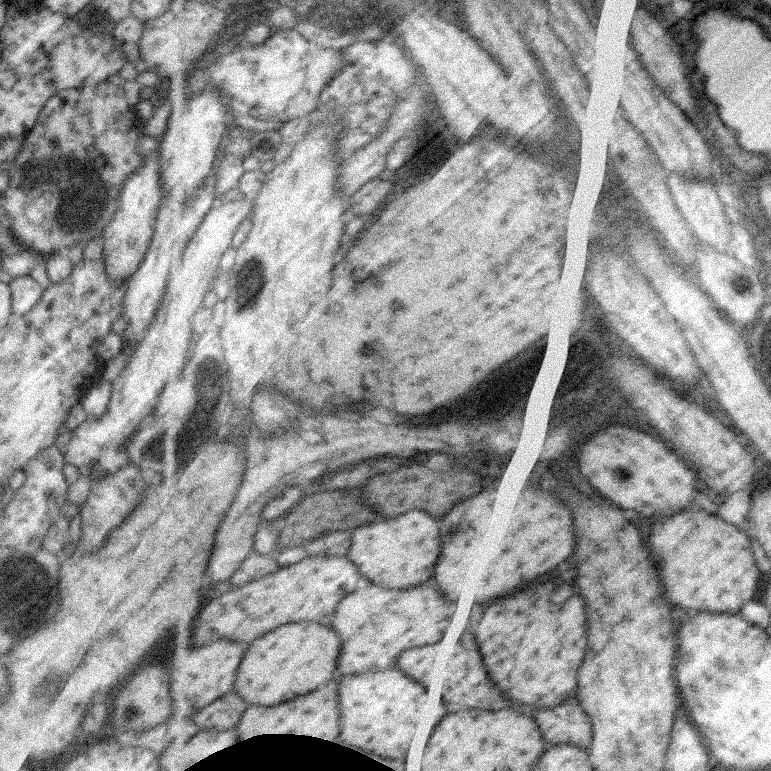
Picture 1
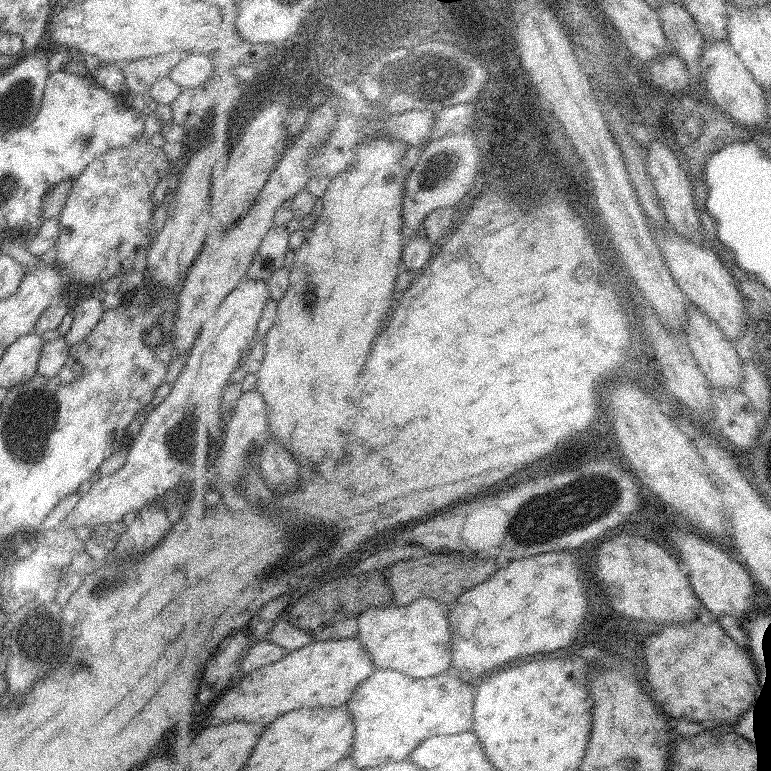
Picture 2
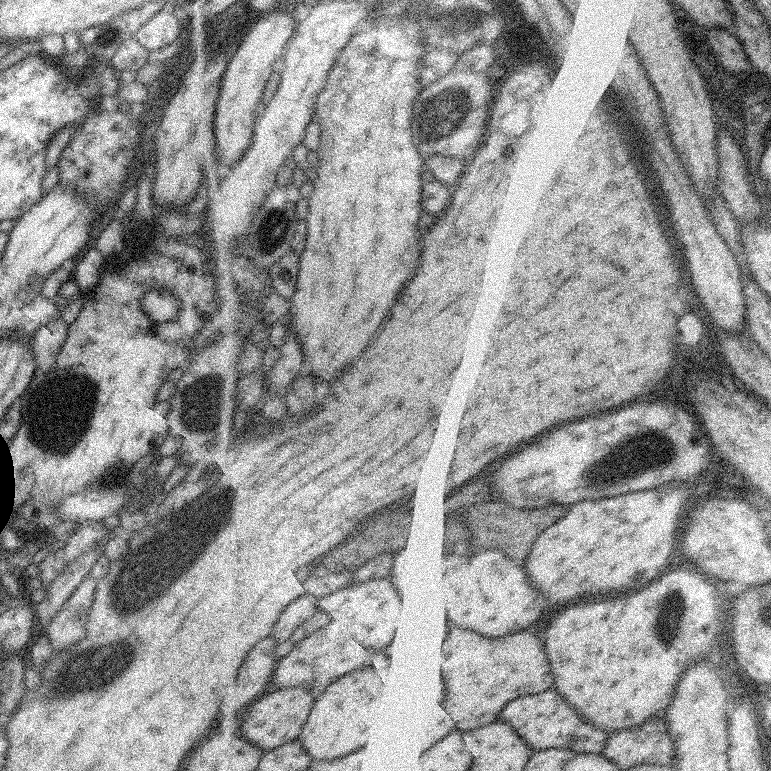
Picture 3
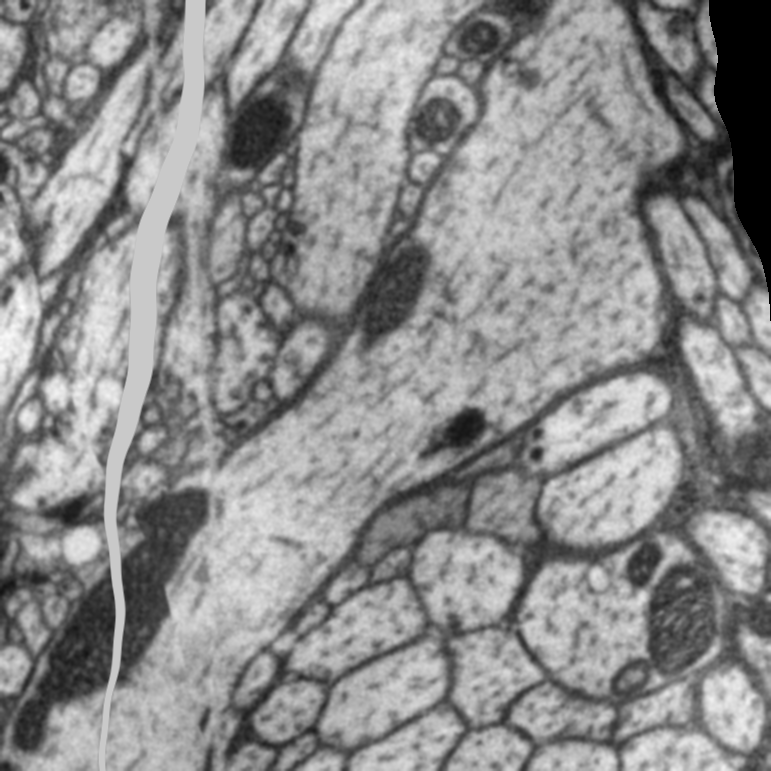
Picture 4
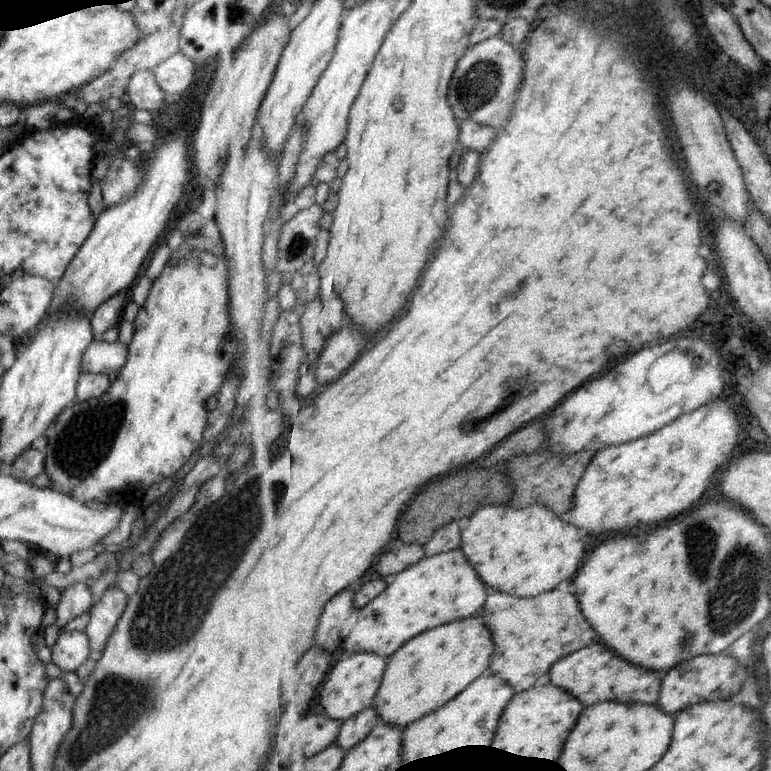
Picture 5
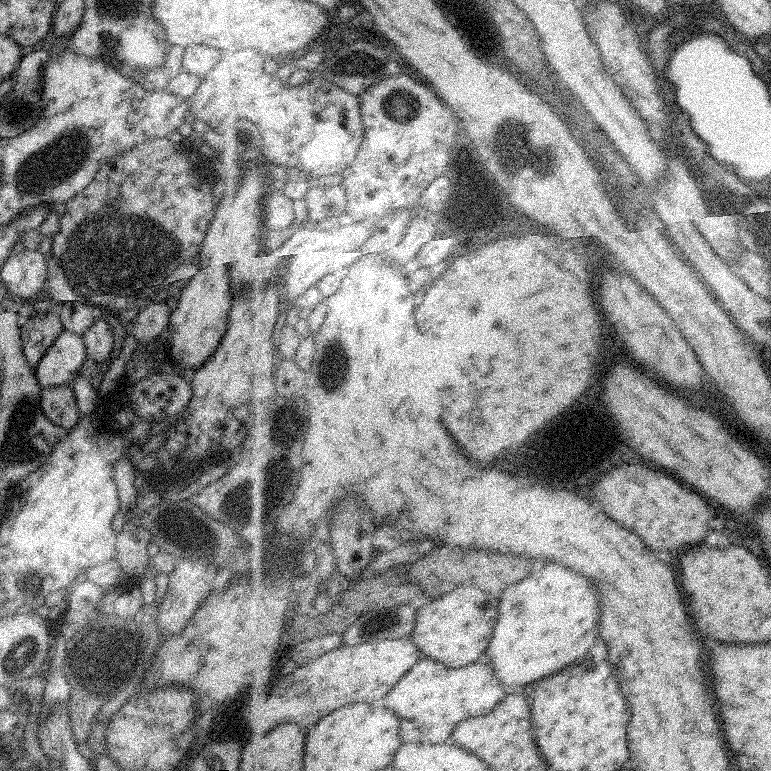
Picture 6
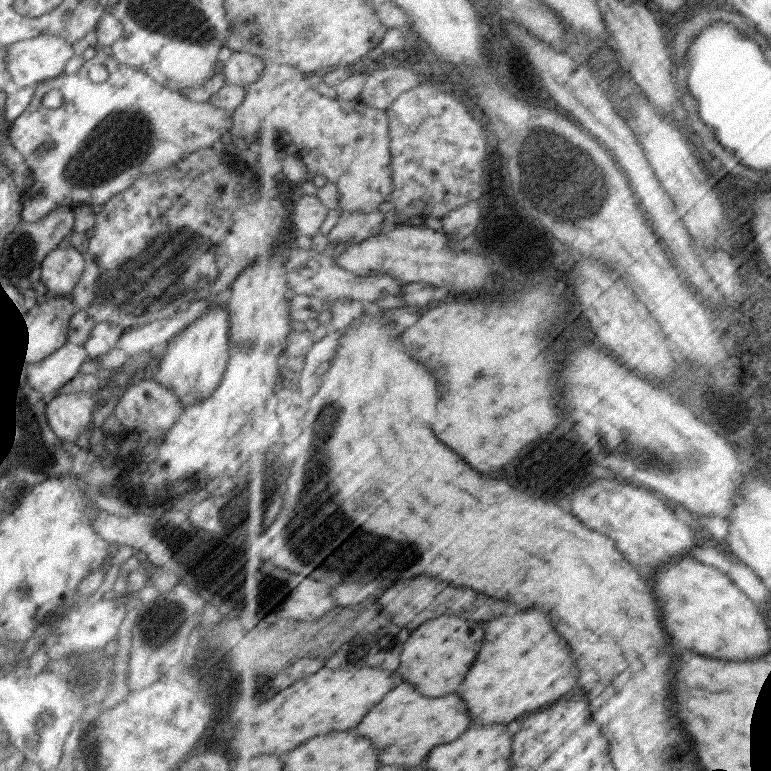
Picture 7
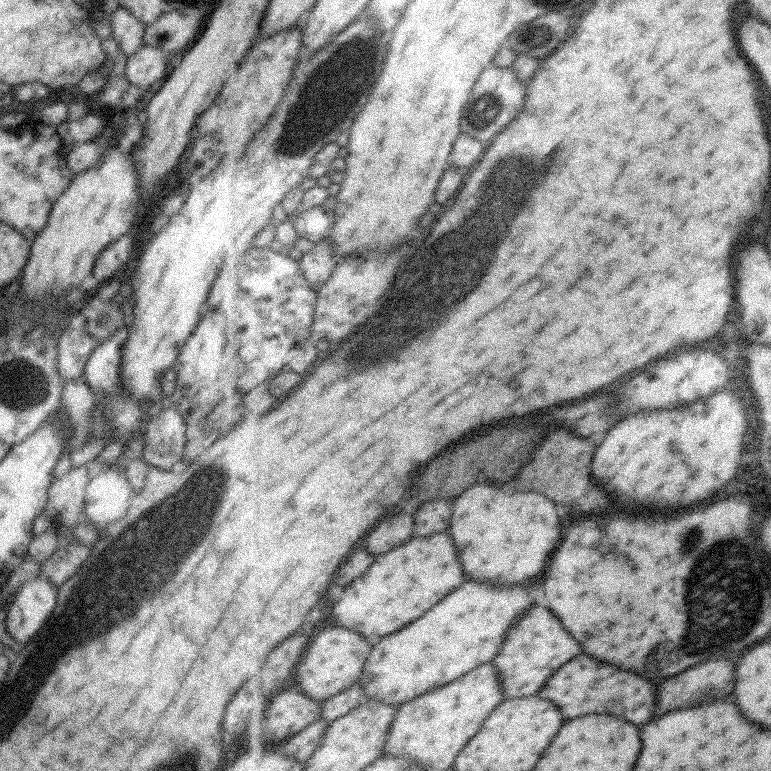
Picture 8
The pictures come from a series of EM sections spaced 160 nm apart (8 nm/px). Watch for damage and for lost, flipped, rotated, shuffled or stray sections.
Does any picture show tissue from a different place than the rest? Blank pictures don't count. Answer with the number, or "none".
none

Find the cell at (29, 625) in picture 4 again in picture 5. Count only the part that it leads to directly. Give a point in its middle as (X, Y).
(106, 615)

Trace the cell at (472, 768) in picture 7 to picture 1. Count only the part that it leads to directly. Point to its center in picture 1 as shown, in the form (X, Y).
(458, 672)

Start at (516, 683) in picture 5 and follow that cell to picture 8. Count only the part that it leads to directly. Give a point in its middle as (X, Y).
(539, 647)

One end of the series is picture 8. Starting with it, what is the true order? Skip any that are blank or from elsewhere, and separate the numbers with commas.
8, 4, 5, 3, 2, 1, 6, 7

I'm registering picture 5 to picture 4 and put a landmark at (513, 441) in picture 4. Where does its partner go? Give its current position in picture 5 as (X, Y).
(571, 396)

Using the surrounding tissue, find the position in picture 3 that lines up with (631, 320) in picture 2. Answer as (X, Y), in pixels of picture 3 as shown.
(668, 270)

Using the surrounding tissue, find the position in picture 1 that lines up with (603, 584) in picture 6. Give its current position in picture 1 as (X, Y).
(552, 529)

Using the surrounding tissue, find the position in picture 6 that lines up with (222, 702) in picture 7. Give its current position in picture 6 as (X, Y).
(232, 690)

